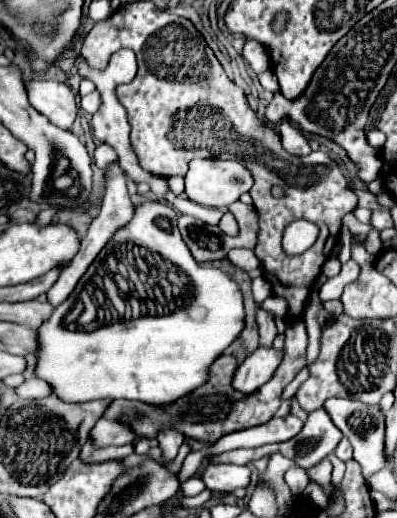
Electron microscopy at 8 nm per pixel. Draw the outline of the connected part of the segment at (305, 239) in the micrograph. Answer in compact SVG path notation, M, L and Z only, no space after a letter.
M305 219L293 221L283 235L283 251L287 255L305 253L317 239L317 227Z

